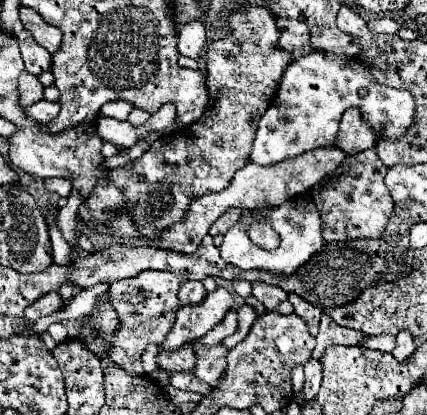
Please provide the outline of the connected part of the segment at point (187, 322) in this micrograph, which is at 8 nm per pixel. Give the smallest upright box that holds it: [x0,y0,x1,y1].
[160,288,236,352]

